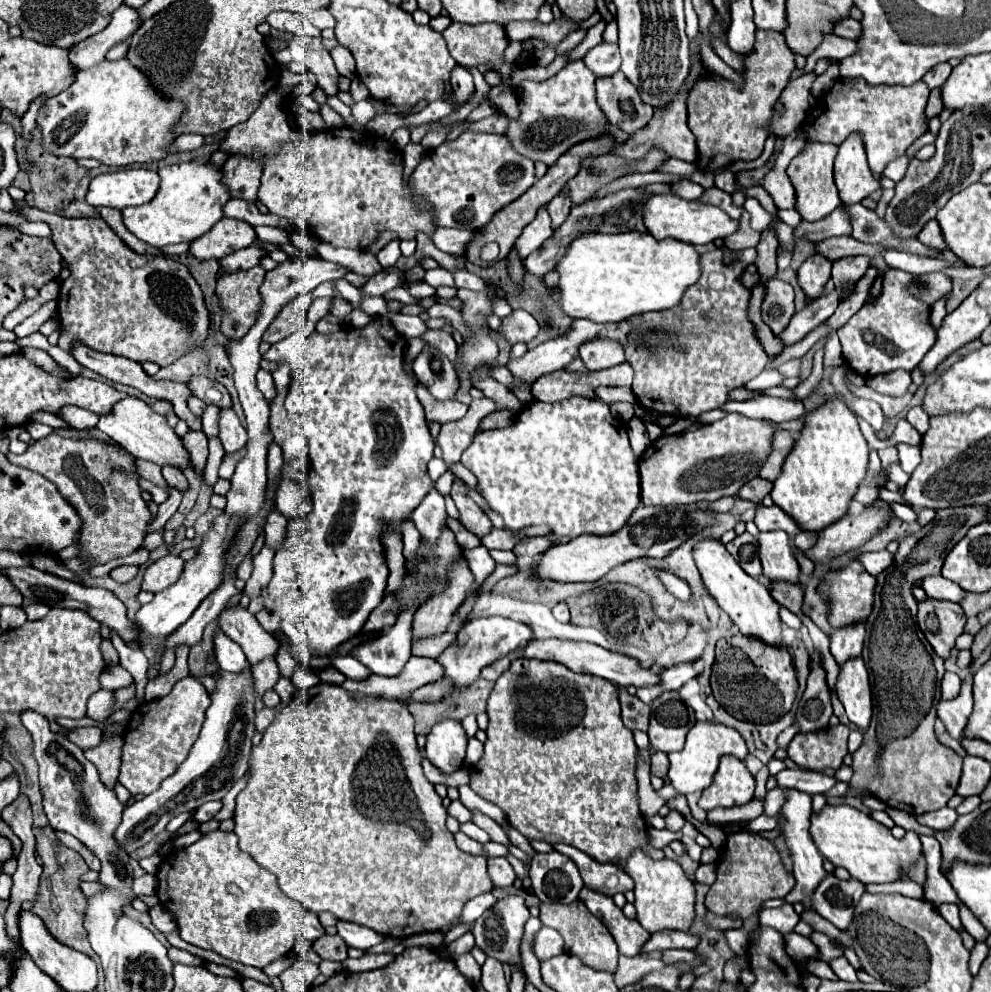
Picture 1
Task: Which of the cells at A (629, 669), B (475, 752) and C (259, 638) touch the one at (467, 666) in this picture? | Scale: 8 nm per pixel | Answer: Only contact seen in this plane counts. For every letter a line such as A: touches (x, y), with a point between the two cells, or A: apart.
A: touches (520, 648)
B: apart
C: apart

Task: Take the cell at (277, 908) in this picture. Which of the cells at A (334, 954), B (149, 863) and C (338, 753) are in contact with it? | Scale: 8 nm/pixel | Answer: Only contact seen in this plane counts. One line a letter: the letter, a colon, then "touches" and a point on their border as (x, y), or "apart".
A: apart
B: touches (160, 865)
C: touches (266, 870)

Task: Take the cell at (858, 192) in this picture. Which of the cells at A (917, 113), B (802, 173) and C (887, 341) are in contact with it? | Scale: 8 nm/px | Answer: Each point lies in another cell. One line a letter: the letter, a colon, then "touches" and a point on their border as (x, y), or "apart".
A: touches (864, 151)
B: touches (833, 176)
C: apart

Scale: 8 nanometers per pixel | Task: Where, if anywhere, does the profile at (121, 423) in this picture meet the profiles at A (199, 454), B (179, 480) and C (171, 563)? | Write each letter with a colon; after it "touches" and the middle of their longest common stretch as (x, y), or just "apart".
A: touches (188, 453)
B: touches (173, 466)
C: apart

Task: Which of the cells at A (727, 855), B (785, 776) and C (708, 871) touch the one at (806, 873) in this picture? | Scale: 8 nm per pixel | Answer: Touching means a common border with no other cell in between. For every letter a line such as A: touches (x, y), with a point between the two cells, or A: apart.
A: touches (793, 885)
B: touches (800, 790)
C: apart

